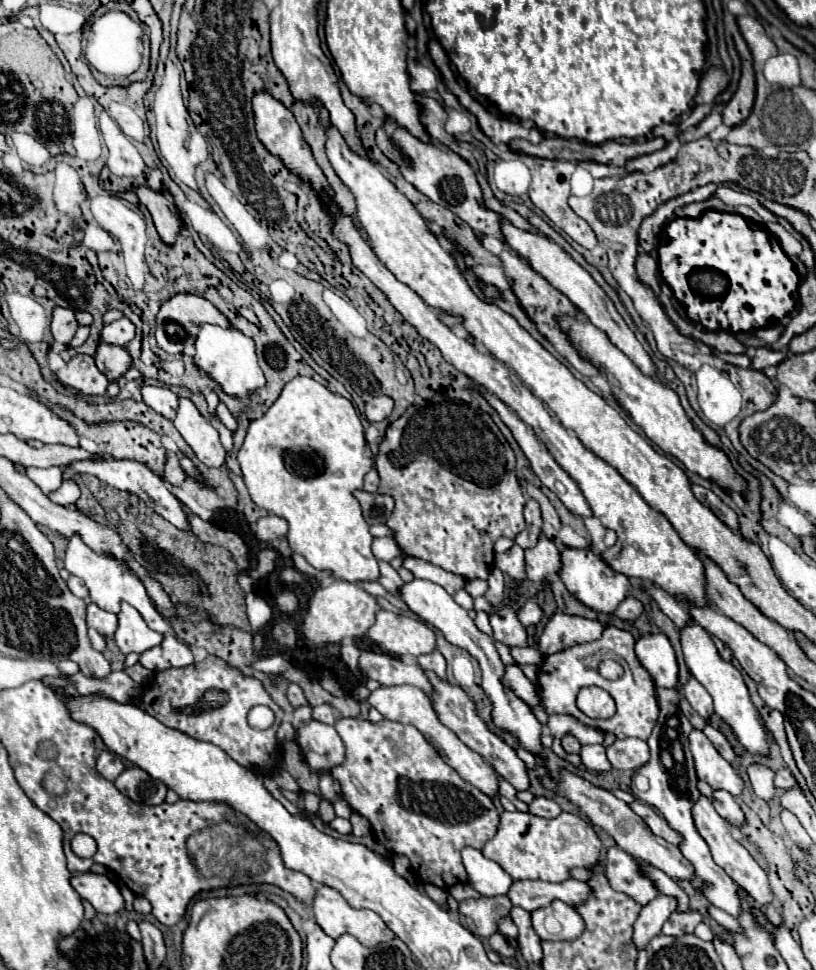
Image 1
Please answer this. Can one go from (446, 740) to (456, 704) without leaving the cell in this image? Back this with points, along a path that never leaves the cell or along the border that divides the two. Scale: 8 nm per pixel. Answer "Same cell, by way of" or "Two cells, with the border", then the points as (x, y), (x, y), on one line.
Two cells, with the border (431, 696), (434, 709), (440, 721), (454, 731), (464, 745), (467, 745), (472, 751), (481, 755), (490, 763), (499, 776)

